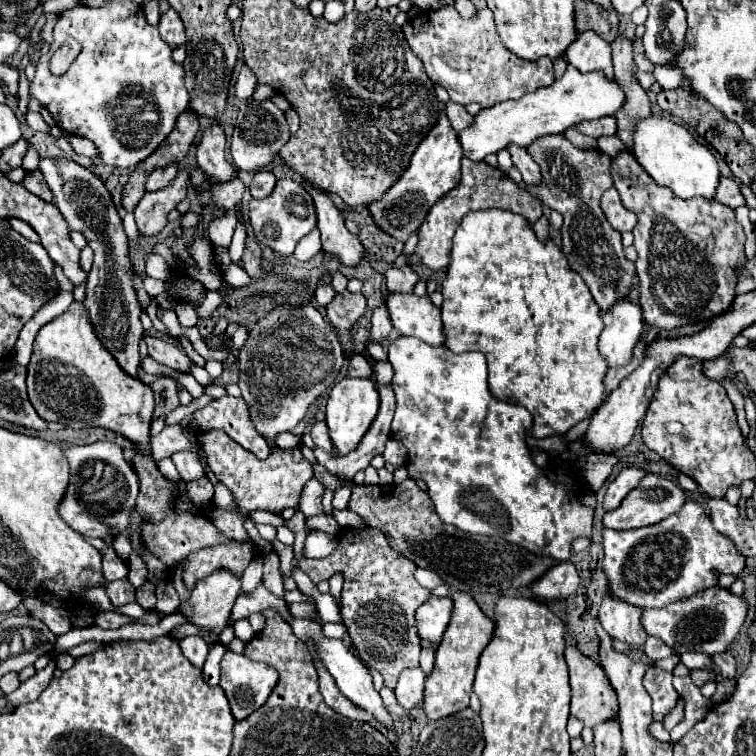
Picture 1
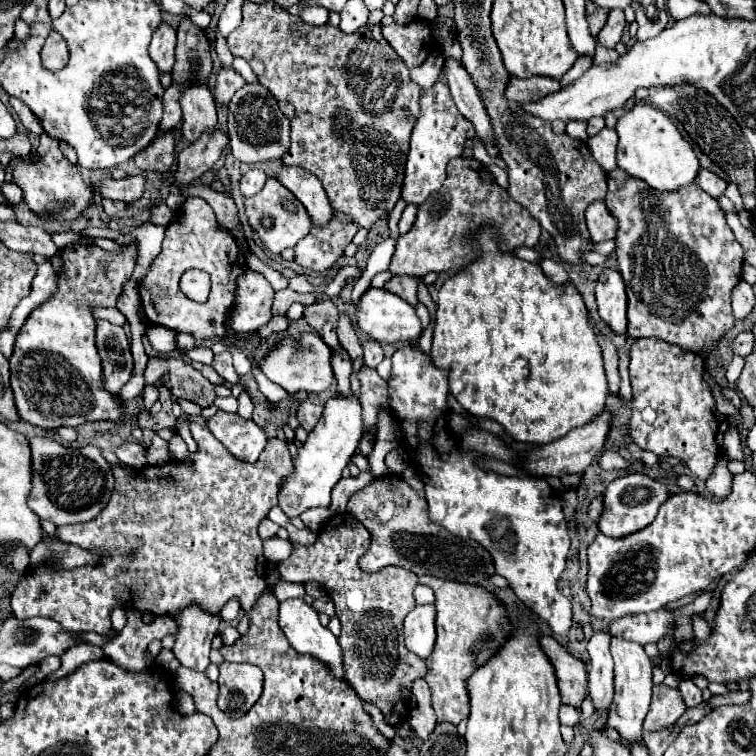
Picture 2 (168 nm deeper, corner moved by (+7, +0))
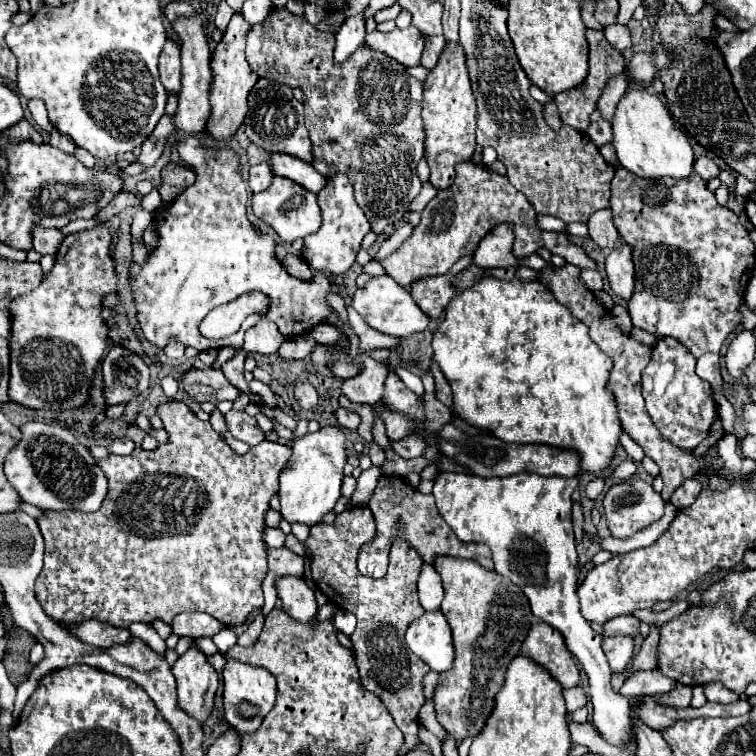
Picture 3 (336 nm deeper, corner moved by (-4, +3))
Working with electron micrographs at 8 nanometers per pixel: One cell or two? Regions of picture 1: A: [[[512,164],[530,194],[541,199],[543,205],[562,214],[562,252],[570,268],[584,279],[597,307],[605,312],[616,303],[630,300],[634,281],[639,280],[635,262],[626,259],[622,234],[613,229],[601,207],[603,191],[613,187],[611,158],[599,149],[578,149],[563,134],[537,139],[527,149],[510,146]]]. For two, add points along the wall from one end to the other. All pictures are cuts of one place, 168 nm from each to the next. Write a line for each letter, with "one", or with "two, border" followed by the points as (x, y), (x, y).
A: two, border (527, 149), (527, 152), (539, 166), (542, 182), (537, 187), (528, 185), (526, 187)

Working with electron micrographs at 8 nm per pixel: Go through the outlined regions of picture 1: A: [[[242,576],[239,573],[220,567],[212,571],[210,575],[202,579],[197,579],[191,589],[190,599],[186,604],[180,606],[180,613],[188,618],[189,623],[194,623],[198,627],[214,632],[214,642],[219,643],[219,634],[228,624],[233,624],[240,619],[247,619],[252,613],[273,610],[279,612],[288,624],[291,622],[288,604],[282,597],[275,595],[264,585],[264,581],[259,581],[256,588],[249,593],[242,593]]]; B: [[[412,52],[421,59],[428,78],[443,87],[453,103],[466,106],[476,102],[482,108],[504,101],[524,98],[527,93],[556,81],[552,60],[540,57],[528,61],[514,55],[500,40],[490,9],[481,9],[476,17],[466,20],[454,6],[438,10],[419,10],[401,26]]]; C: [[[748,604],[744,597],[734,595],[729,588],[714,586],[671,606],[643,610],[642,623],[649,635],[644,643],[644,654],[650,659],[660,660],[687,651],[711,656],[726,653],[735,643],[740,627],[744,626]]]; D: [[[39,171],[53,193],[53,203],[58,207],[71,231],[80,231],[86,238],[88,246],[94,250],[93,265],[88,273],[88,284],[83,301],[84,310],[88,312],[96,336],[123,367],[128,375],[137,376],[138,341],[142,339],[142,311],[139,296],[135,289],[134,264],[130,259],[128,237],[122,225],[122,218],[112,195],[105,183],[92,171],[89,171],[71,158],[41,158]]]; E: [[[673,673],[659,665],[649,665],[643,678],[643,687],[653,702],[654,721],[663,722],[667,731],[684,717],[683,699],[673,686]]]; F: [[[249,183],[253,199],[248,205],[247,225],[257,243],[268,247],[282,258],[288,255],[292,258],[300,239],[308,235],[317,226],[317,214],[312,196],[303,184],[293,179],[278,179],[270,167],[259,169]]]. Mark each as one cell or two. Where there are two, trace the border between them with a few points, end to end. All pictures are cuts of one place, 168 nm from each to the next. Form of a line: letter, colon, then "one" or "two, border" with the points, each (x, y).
A: two, border (241, 593), (235, 598), (229, 612), (227, 618), (229, 623)
B: one
C: two, border (649, 635), (658, 636), (676, 653)
D: one
E: two, border (681, 698), (672, 710), (663, 721)
F: two, border (279, 179), (266, 196), (259, 199), (253, 198)

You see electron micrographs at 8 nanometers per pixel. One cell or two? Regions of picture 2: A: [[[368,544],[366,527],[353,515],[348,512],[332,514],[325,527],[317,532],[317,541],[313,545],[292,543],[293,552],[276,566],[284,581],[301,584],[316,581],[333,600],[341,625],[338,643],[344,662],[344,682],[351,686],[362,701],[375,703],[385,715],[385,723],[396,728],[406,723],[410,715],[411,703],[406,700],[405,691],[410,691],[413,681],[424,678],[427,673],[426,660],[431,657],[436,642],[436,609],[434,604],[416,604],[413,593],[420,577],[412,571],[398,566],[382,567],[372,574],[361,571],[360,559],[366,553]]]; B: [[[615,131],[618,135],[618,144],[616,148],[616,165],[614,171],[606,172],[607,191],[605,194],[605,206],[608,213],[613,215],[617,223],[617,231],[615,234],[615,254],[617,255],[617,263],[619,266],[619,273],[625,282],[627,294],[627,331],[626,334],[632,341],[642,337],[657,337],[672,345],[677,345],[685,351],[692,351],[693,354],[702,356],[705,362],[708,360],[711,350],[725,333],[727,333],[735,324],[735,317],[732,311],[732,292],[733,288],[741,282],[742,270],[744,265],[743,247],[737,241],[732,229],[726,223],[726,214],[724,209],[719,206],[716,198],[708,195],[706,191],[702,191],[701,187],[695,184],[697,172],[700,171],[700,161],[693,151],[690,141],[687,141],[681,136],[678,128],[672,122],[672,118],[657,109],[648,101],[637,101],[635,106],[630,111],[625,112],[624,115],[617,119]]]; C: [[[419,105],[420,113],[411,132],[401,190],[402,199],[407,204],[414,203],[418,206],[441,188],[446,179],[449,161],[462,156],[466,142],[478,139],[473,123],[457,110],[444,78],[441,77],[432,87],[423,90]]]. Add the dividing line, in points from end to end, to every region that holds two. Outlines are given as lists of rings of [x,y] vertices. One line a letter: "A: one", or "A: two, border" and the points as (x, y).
A: two, border (416, 604), (404, 617), (401, 624), (401, 633), (404, 646), (425, 660)
B: two, border (617, 168), (644, 180), (653, 188), (664, 191), (693, 182)
C: one

